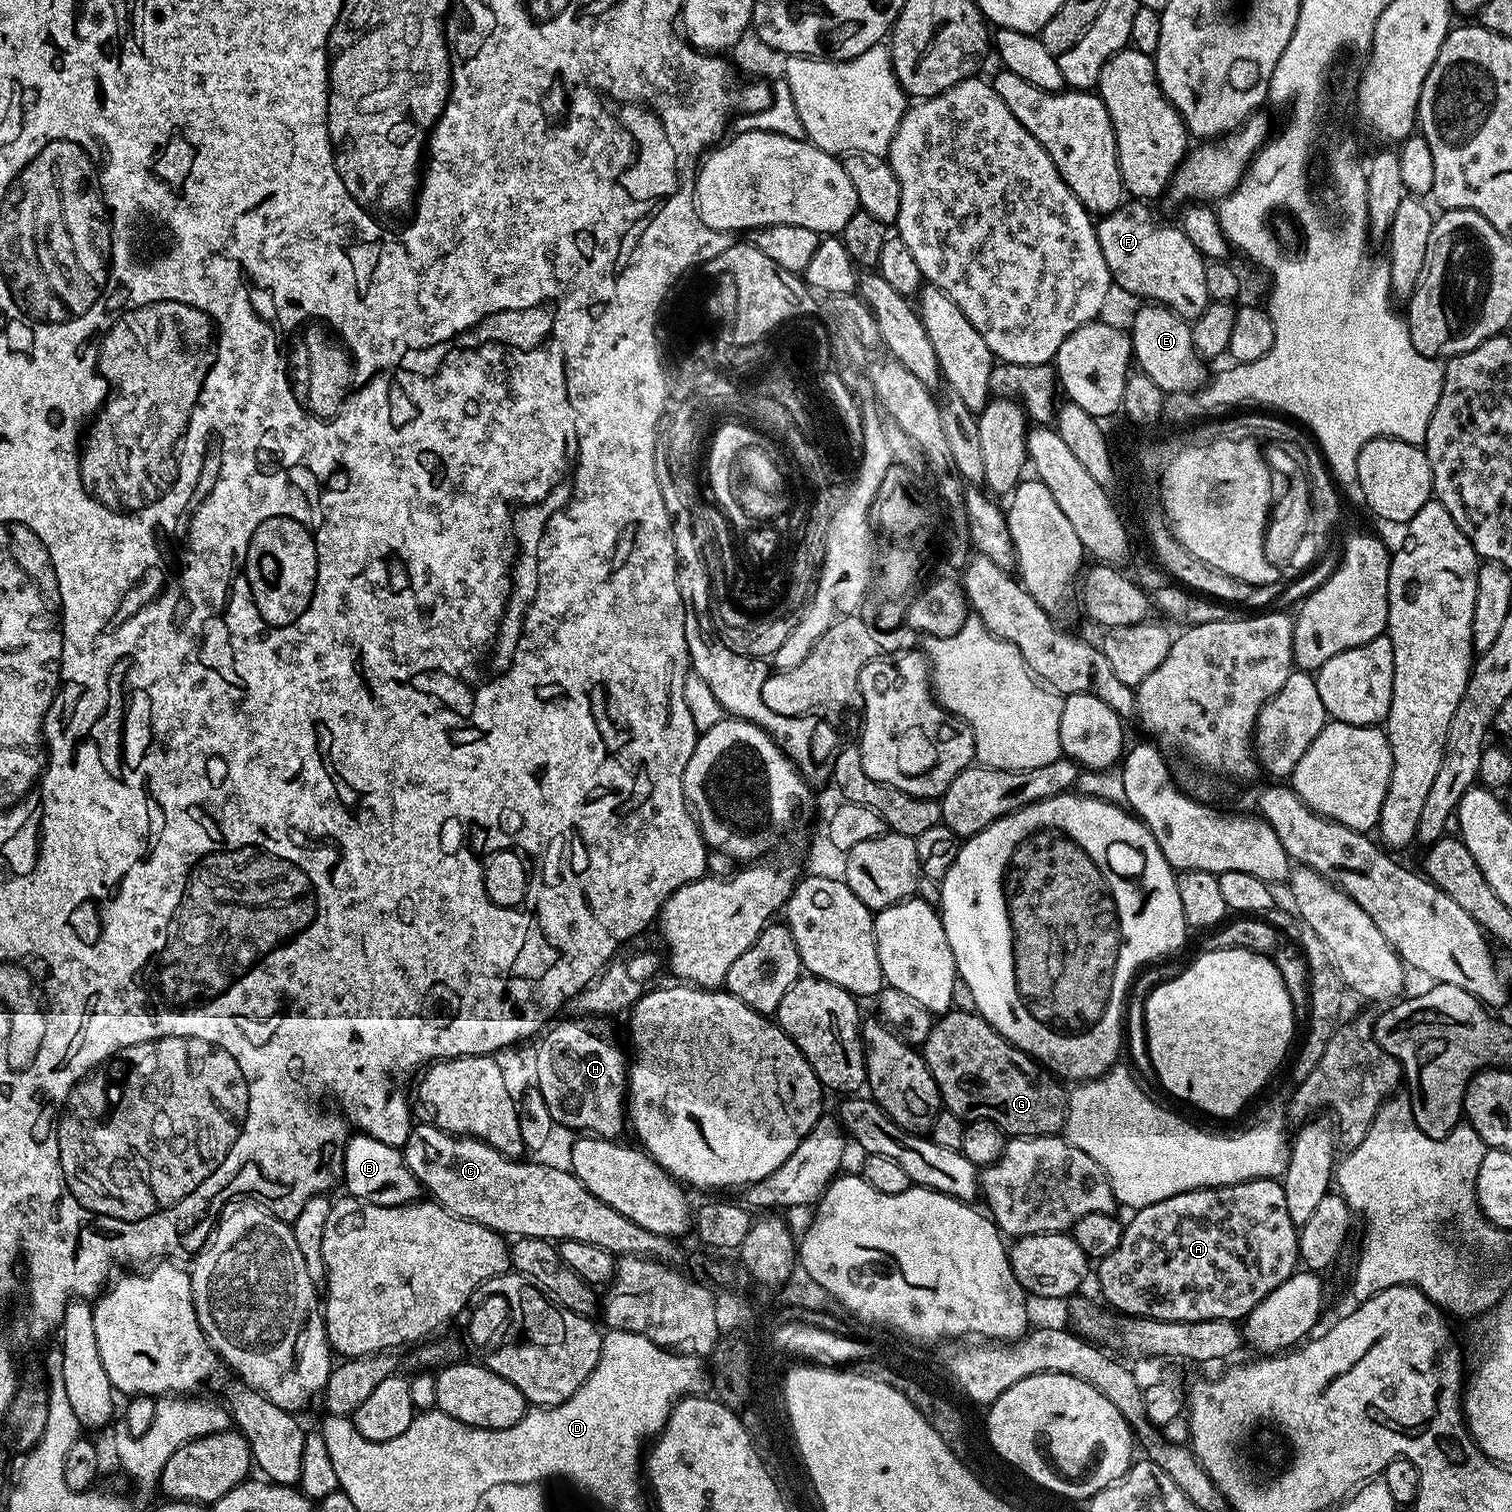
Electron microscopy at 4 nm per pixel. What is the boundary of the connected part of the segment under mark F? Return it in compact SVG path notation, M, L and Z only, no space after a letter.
M1125 202L1095 221L1102 258L1106 258L1106 266L1117 289L1121 288L1132 296L1141 296L1141 301L1171 308L1184 320L1194 322L1210 302L1206 294L1206 257L1196 249L1194 242L1190 242L1190 238L1186 238L1183 228L1175 223L1163 224L1148 208L1151 207L1144 202Z

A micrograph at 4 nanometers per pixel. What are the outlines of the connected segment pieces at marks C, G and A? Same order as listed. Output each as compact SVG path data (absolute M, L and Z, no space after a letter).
M417 1123L408 1140L402 1146L406 1166L418 1178L421 1189L428 1192L435 1203L440 1204L456 1216L478 1222L487 1228L508 1238L533 1236L559 1242L562 1240L577 1240L594 1246L602 1246L608 1252L621 1256L642 1256L659 1260L669 1266L675 1265L680 1256L680 1248L671 1236L659 1236L650 1230L642 1230L630 1218L618 1214L606 1202L594 1198L586 1186L571 1171L555 1168L552 1164L531 1164L528 1158L513 1158L503 1156L486 1142L477 1140L475 1136L454 1136L451 1132L443 1132L435 1124Z
M949 1010L939 1017L933 1023L930 1034L926 1038L926 1042L922 1045L922 1055L926 1066L930 1070L930 1074L934 1078L934 1082L938 1086L938 1094L940 1095L940 1103L943 1107L948 1108L954 1114L958 1114L964 1121L970 1120L989 1120L990 1122L998 1122L998 1126L1009 1137L1014 1136L1054 1136L1057 1135L1064 1127L1064 1119L1068 1116L1068 1092L1065 1085L1053 1073L1049 1072L1042 1064L1036 1063L1031 1056L1028 1056L1022 1050L1018 1050L1010 1043L1005 1036L998 1034L994 1029L982 1019L975 1011L956 1012L957 1010Z
M1279 1179L1247 1180L1241 1184L1227 1184L1221 1188L1197 1188L1194 1192L1174 1194L1174 1198L1166 1198L1162 1202L1154 1202L1154 1206L1133 1211L1132 1221L1124 1224L1122 1242L1106 1258L1098 1261L1094 1268L1094 1280L1100 1283L1100 1292L1104 1295L1103 1303L1109 1309L1125 1316L1144 1316L1148 1320L1177 1320L1178 1322L1198 1322L1199 1320L1223 1320L1243 1321L1244 1317L1270 1294L1270 1290L1278 1290L1286 1278L1297 1271L1300 1258L1300 1237L1297 1225L1290 1222L1290 1214L1286 1214L1286 1194L1283 1183Z

